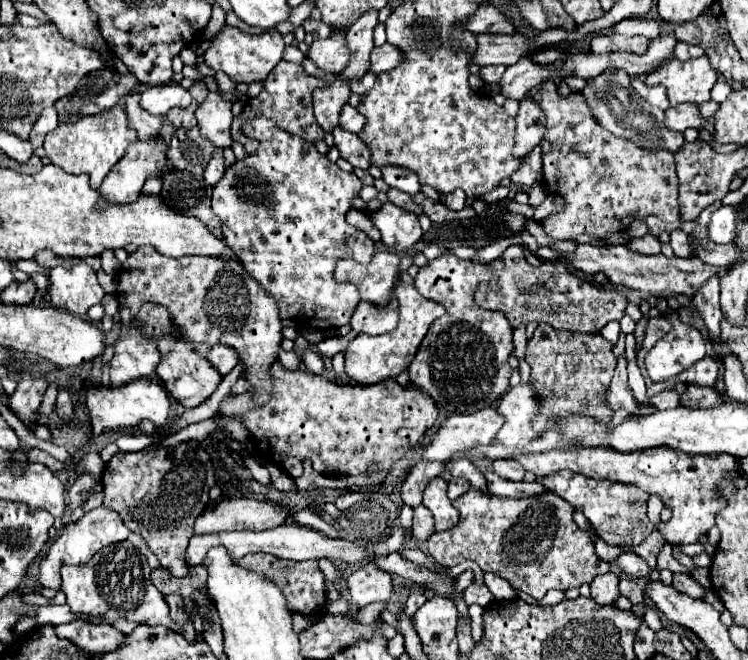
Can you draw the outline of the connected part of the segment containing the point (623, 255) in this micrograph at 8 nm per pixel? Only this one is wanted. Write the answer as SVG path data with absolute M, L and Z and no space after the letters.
M578 245L578 249L574 253L564 255L566 259L572 261L572 265L576 267L576 271L582 271L584 275L594 275L598 271L606 273L606 277L610 279L610 283L614 285L624 285L642 293L652 293L656 297L678 297L678 295L694 295L694 291L708 281L712 275L722 277L728 267L710 267L706 263L702 263L698 257L664 257L660 255L640 255L632 249L628 249L626 245L616 245L616 247L594 247L594 245Z

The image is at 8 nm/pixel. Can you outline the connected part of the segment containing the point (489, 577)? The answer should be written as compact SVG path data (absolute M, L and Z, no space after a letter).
M484 573L484 585L490 589L490 593L496 599L514 599L516 591L500 577L496 577L494 573Z

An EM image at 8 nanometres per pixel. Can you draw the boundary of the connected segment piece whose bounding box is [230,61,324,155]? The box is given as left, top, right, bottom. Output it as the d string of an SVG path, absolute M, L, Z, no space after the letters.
M280 61L280 63L274 67L274 73L270 73L270 77L268 77L266 81L276 83L276 87L270 87L268 91L262 89L262 93L260 93L254 101L248 101L248 103L244 105L242 113L240 113L238 117L234 117L232 129L230 129L232 141L242 143L242 147L246 149L246 153L252 155L256 141L246 139L246 137L240 133L240 125L242 125L244 121L248 121L248 119L258 117L258 115L270 117L272 121L278 123L280 129L286 129L288 133L298 135L298 137L302 137L304 141L310 141L310 143L322 141L324 131L322 131L322 129L318 127L318 123L314 121L314 113L312 113L312 91L318 89L318 87L322 87L324 81L318 79L318 77L314 77L314 75L308 75L302 65L298 65L298 63L288 63L288 61Z

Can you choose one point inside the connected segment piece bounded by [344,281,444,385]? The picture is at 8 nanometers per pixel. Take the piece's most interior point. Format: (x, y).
(370, 359)

